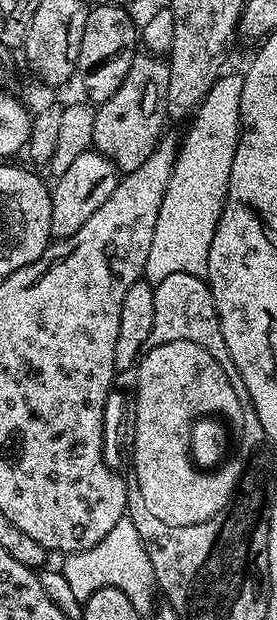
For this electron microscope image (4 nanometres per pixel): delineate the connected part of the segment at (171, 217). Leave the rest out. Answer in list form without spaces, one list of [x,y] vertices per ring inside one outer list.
[[[241,71],[228,72],[219,75],[212,90],[208,90],[205,98],[198,103],[189,121],[190,129],[178,145],[178,160],[156,218],[152,250],[148,250],[144,276],[151,285],[164,282],[168,274],[206,275],[208,250],[220,222],[228,178],[232,174],[232,158],[242,135],[240,98],[244,90],[244,76]]]

